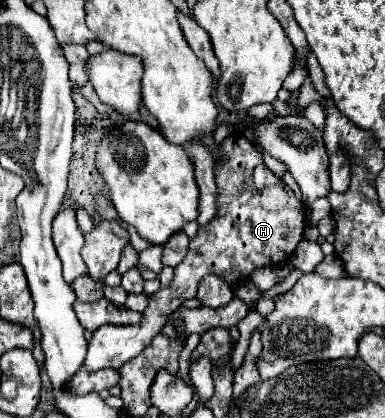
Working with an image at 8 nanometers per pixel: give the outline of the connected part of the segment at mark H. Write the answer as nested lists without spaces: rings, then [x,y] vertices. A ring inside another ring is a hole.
[[[228,136],[222,142],[222,150],[226,158],[218,160],[214,170],[218,184],[218,218],[214,218],[208,226],[200,228],[198,236],[190,240],[188,256],[174,268],[172,282],[150,296],[150,304],[144,310],[142,320],[134,326],[126,326],[128,332],[122,332],[122,344],[112,344],[112,326],[104,326],[94,332],[84,362],[88,370],[120,368],[122,364],[138,356],[152,342],[152,336],[160,334],[162,326],[166,324],[166,318],[174,310],[178,310],[186,298],[196,296],[198,282],[206,274],[222,276],[228,284],[234,284],[240,278],[248,278],[254,268],[276,266],[280,262],[286,262],[288,256],[296,250],[306,228],[306,212],[302,212],[302,202],[298,202],[296,194],[264,166],[262,154],[256,152],[256,148],[244,136]],[[270,186],[288,192],[286,204],[278,210],[262,208],[262,190],[268,190]]]

